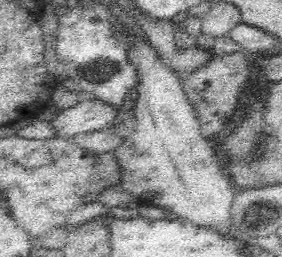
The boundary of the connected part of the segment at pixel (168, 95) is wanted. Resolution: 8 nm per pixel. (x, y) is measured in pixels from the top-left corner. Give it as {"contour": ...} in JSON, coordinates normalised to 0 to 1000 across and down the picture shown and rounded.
{"contour":[[[418,66],[401,93],[401,125],[429,132],[443,156],[465,156],[450,191],[450,241],[479,257],[482,323],[468,366],[475,409],[475,514],[450,533],[422,576],[404,584],[411,634],[433,665],[426,728],[479,759],[507,782],[507,798],[550,798],[585,805],[628,829],[635,852],[670,852],[695,883],[734,883],[762,891],[798,926],[848,934],[848,907],[826,887],[819,860],[819,813],[840,739],[819,708],[787,642],[770,634],[762,588],[741,549],[720,537],[706,459],[695,447],[691,412],[670,393],[635,292],[592,245],[578,245],[560,218],[553,187],[507,144],[461,132],[454,105]]]}

